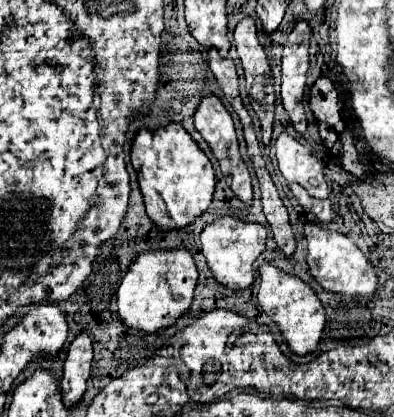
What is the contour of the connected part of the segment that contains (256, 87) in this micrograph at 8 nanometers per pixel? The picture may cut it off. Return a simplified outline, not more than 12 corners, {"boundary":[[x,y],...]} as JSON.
{"boundary":[[248,16],[234,30],[250,104],[268,146],[274,122],[272,70]]}

